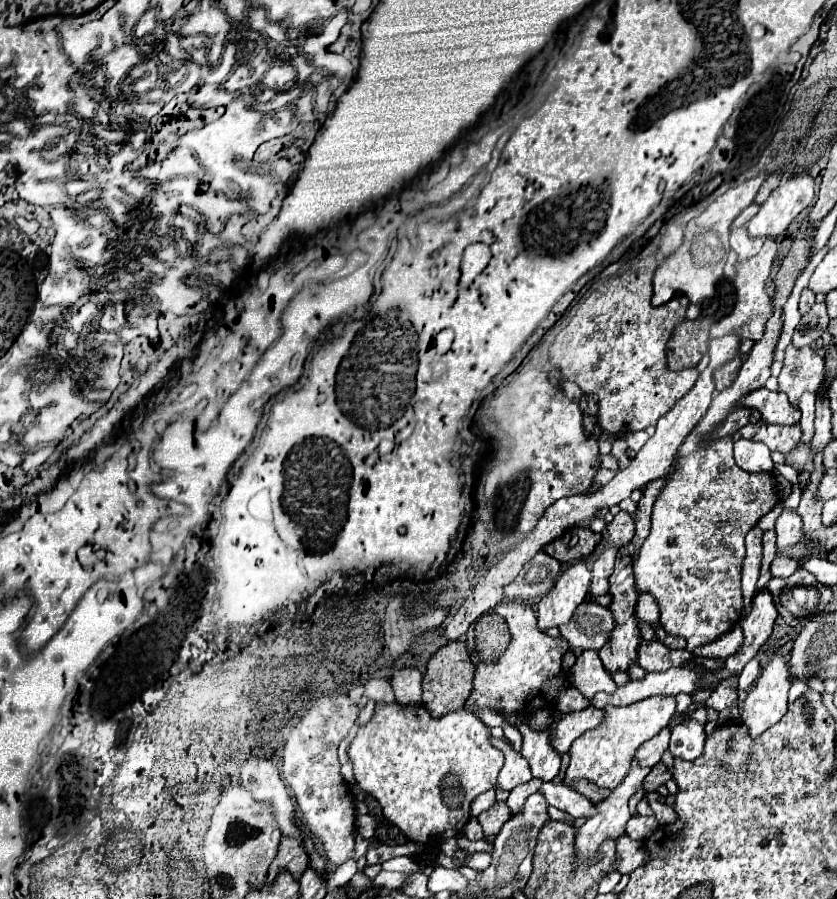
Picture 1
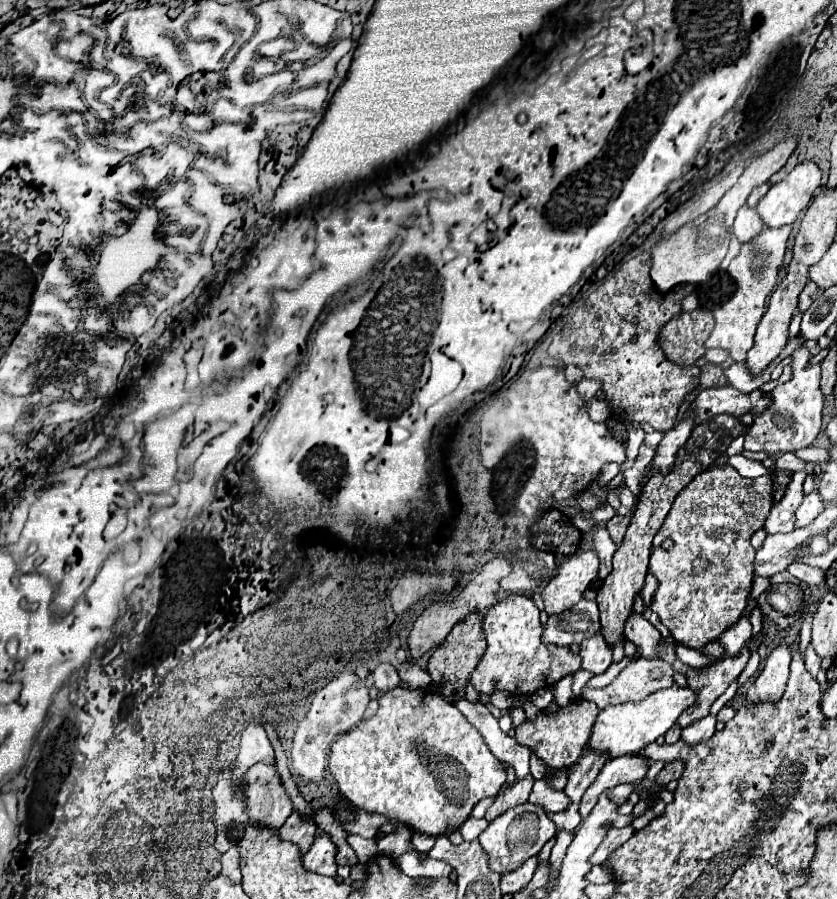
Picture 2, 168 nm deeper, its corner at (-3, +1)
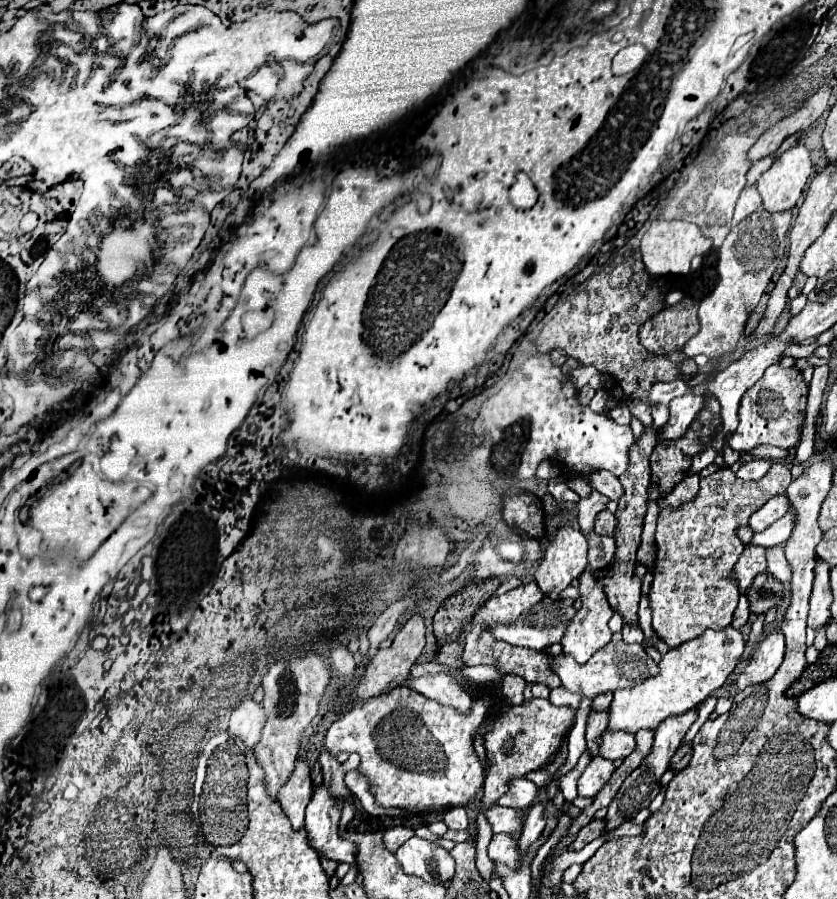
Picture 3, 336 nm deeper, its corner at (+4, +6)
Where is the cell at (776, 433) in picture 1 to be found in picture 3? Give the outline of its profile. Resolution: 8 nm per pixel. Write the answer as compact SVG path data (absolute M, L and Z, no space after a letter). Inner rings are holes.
M774 363L764 371L764 375L750 387L742 401L740 401L740 425L736 433L728 439L730 449L734 451L750 451L756 445L768 443L782 449L792 449L800 443L800 427L804 423L806 413L806 397L808 397L808 385L804 383L802 371L796 367L780 367L780 363Z

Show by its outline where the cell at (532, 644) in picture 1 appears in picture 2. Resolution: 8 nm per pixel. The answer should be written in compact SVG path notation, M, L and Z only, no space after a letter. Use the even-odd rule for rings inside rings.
M511 594L505 600L491 606L483 618L483 634L487 640L485 656L471 674L471 684L479 694L493 694L495 690L507 690L509 694L533 696L541 688L553 688L563 676L579 670L581 658L567 646L543 644L539 628L539 610L531 598Z

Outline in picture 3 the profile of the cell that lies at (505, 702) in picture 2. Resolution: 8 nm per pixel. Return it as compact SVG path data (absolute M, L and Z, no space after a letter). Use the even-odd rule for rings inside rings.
M392 689L340 715L330 725L324 739L324 747L334 757L342 751L358 753L362 757L360 771L370 779L376 803L382 807L400 807L410 813L428 813L438 809L460 807L466 805L484 783L484 769L478 755L474 753L472 739L478 733L478 727L484 721L490 705L490 701L474 701L472 709L464 715L454 707L430 701L412 689Z

